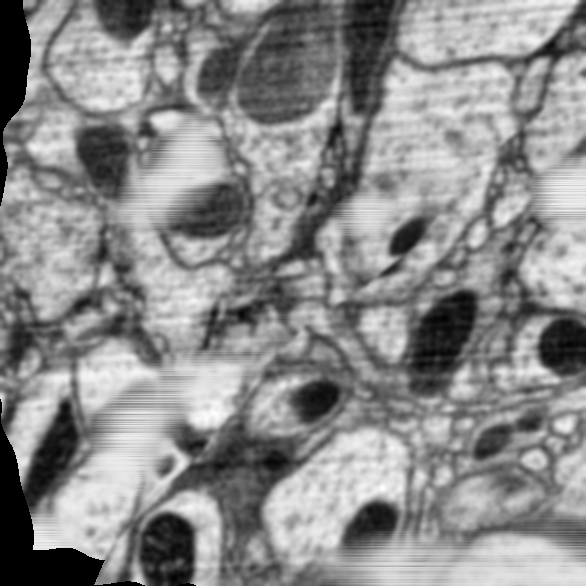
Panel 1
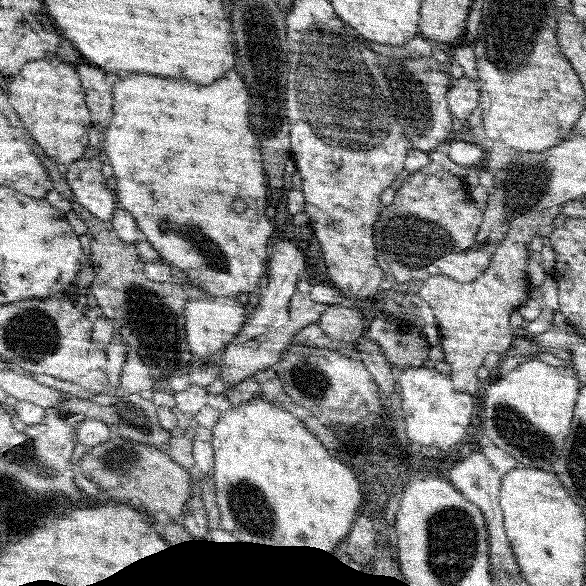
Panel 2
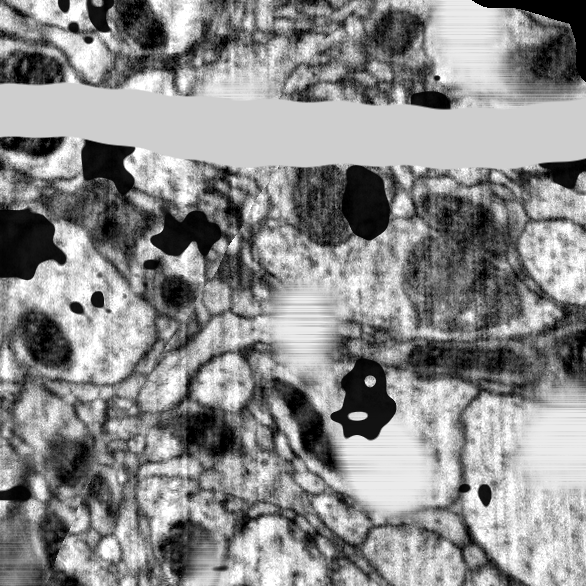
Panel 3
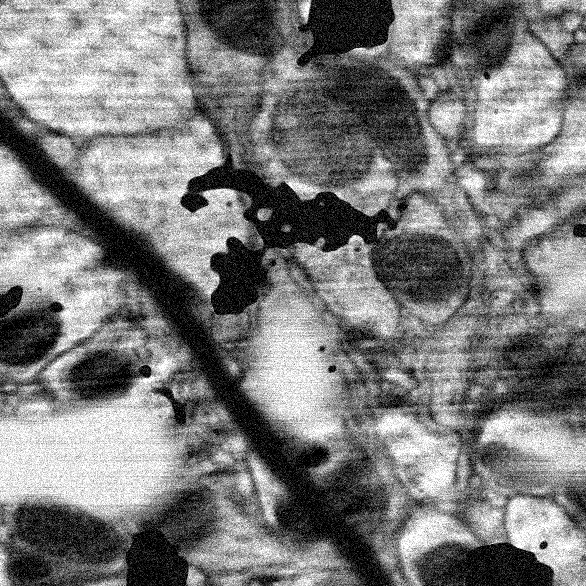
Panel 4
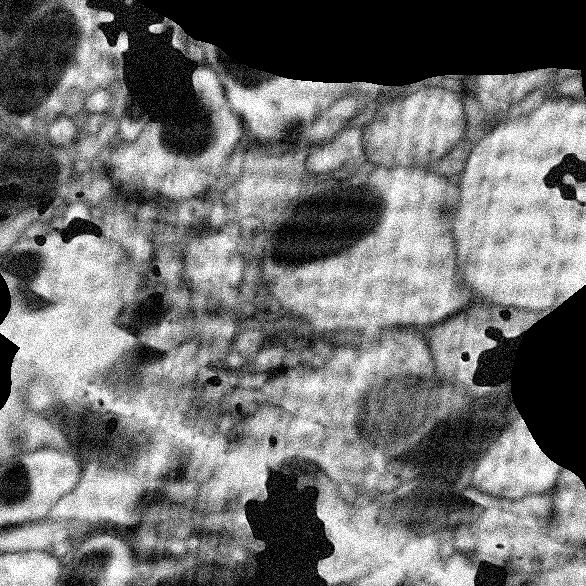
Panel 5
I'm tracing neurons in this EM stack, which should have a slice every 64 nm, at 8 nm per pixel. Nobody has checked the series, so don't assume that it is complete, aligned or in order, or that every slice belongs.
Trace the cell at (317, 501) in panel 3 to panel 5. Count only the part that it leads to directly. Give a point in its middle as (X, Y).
(346, 150)

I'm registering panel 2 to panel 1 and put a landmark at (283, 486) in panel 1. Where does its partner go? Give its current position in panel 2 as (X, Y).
(341, 473)

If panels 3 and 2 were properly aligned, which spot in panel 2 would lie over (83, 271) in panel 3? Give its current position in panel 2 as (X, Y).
(311, 470)

